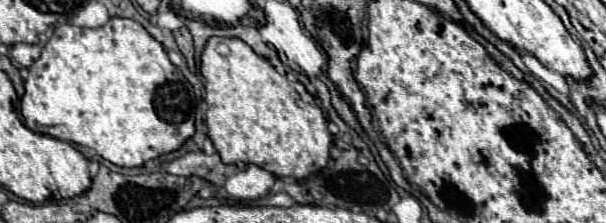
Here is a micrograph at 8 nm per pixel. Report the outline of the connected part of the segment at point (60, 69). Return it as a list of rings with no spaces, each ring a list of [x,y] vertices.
[[[113,17],[109,23],[105,23],[103,27],[97,27],[97,29],[83,29],[83,27],[75,27],[71,23],[59,25],[53,31],[51,39],[45,43],[45,47],[41,49],[41,57],[29,67],[29,75],[25,79],[25,95],[21,99],[21,113],[23,113],[25,125],[31,131],[45,133],[45,135],[51,135],[55,139],[63,139],[63,141],[71,141],[71,143],[77,143],[77,145],[91,147],[91,149],[95,149],[97,155],[101,155],[103,159],[111,161],[117,167],[141,167],[149,159],[155,159],[163,153],[179,149],[195,133],[195,125],[193,125],[193,121],[195,121],[193,87],[189,85],[187,79],[185,79],[185,85],[183,85],[183,73],[169,61],[163,45],[159,41],[155,41],[143,29],[143,25],[139,25],[133,19],[123,19],[123,17]]]

